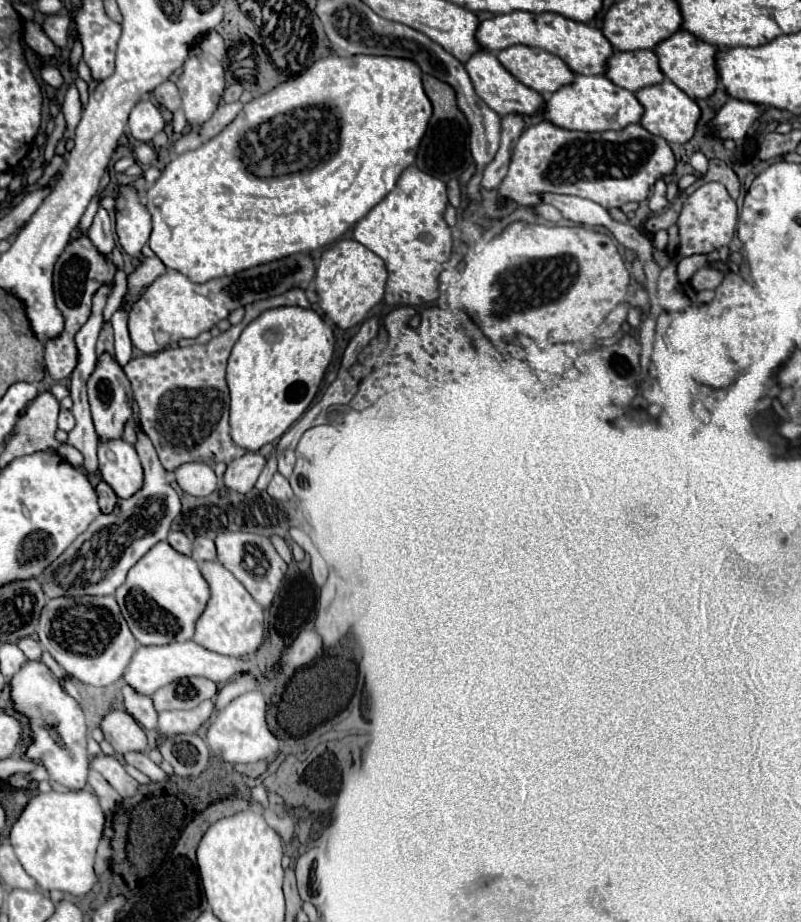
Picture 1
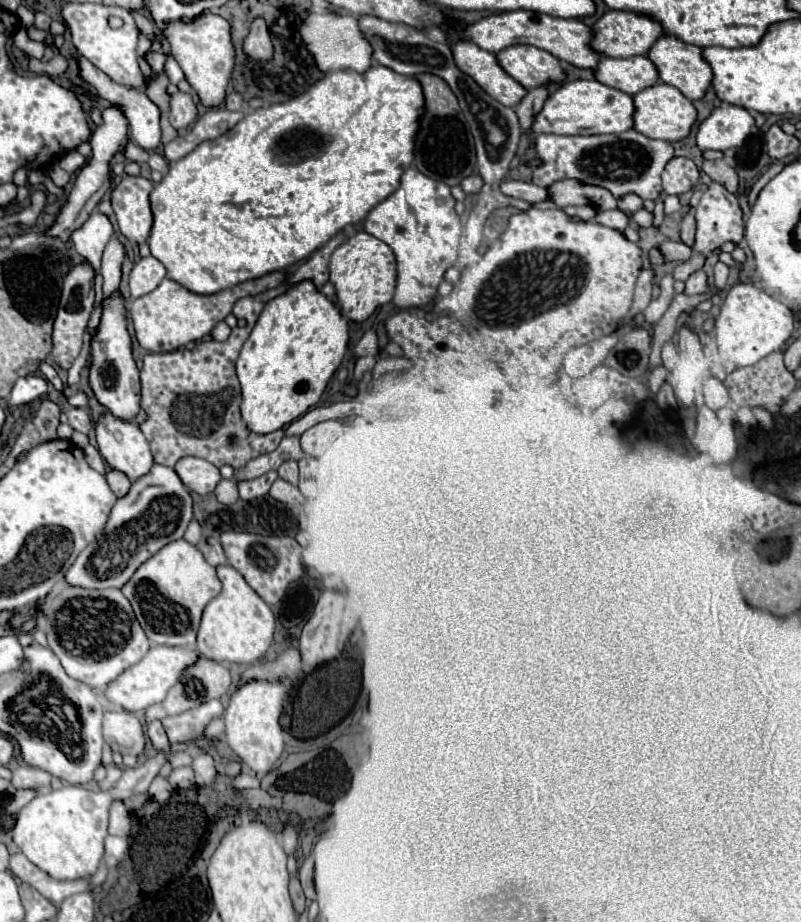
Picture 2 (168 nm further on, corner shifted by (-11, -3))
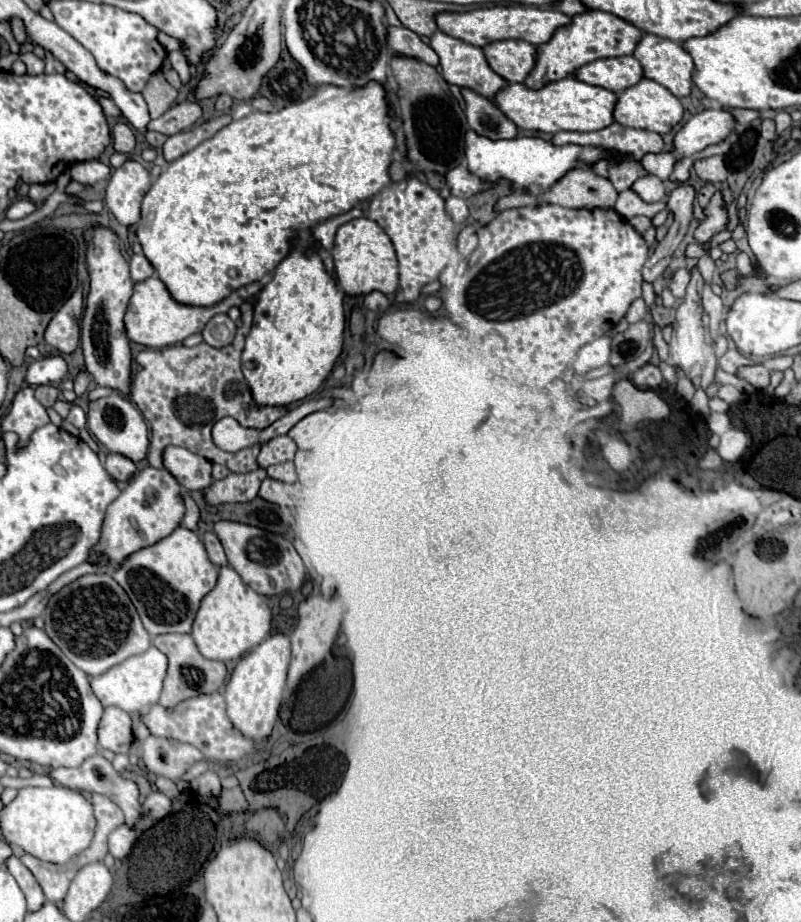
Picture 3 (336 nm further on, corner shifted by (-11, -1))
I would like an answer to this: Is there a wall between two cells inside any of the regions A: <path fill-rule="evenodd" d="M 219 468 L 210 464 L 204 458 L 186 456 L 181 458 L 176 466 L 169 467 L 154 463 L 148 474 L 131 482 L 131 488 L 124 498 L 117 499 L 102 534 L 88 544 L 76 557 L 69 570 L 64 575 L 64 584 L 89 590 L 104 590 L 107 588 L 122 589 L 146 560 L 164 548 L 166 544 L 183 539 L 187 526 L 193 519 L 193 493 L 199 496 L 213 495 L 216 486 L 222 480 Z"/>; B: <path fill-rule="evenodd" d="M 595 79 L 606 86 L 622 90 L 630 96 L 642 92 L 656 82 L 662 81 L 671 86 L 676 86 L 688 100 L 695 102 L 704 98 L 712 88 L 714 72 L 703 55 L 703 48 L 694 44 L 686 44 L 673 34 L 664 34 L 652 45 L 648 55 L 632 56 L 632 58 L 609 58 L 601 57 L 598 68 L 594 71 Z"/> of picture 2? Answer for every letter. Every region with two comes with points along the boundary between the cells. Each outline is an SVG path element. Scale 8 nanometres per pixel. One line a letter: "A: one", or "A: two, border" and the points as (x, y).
A: two, border (173, 466), (181, 482), (192, 493)
B: two, border (647, 55), (655, 65), (660, 80)

